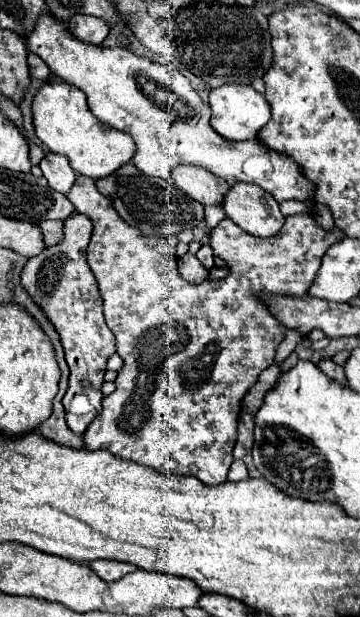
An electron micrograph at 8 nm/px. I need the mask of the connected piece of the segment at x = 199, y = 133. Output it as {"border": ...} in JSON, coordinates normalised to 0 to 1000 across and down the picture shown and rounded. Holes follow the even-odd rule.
{"border":[[[114,26],[92,55],[69,68],[86,84],[108,88],[131,100],[153,123],[242,152],[242,169],[253,182],[275,191],[275,198],[353,214],[375,227],[381,243],[369,253],[369,266],[392,279],[475,292],[492,266],[547,266],[625,288],[636,298],[658,292],[714,298],[731,308],[753,311],[769,327],[808,321],[864,324],[869,298],[836,282],[831,269],[803,253],[758,246],[714,227],[636,230],[614,224],[581,201],[581,172],[553,162],[547,149],[525,139],[525,130],[492,113],[419,104],[414,97],[347,78],[281,78],[219,68],[197,62],[175,36],[158,36],[142,26]],[[397,123],[414,133],[436,133],[469,149],[492,152],[492,159],[519,172],[519,188],[475,185],[442,175],[419,159],[408,159],[392,146]]]}

